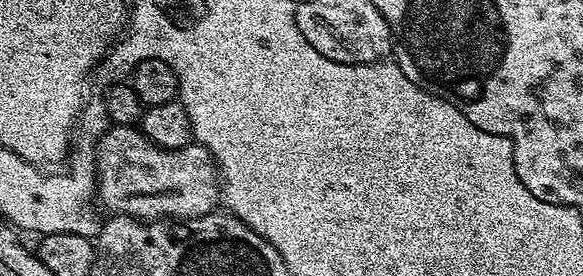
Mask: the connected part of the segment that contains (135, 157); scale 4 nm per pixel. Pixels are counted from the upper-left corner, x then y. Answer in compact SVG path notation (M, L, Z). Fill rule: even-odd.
M111 125L109 129L107 129L106 133L102 135L98 140L98 144L96 147L96 198L100 203L103 202L104 205L110 209L109 213L111 215L116 214L126 214L130 218L140 218L143 220L162 220L162 219L170 219L170 220L185 220L188 218L199 218L200 216L204 216L205 214L215 213L217 204L220 202L220 175L218 173L218 167L214 164L214 158L211 156L208 151L206 151L203 146L199 146L197 144L191 144L189 146L185 146L184 148L180 148L179 150L165 150L164 148L160 148L156 144L152 144L149 142L142 134L141 129L137 125L135 126L117 126Z

